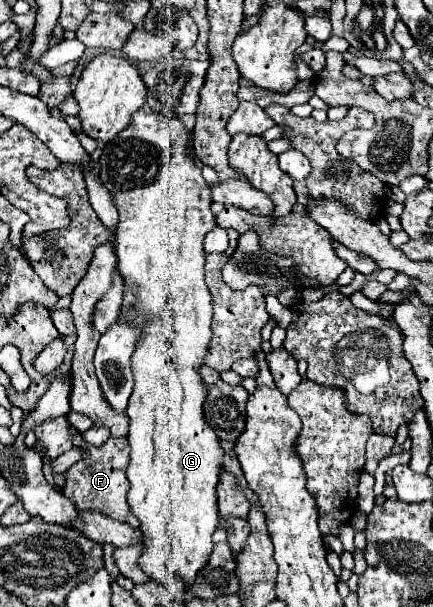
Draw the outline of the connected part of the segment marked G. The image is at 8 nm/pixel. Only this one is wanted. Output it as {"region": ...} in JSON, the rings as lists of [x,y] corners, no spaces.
{"region":[[[137,110],[131,118],[131,124],[117,134],[117,138],[113,138],[113,142],[109,142],[103,150],[101,156],[101,182],[103,186],[109,190],[113,204],[117,206],[119,212],[119,226],[115,232],[117,238],[117,266],[119,272],[125,280],[127,288],[135,288],[139,294],[139,300],[133,304],[137,310],[143,310],[145,314],[151,316],[151,322],[147,326],[143,326],[143,340],[139,342],[137,350],[133,352],[131,358],[131,366],[133,366],[133,376],[135,376],[135,388],[133,394],[129,398],[129,406],[127,406],[127,416],[131,418],[129,422],[129,466],[127,466],[127,480],[129,480],[129,492],[127,492],[127,504],[131,508],[131,512],[137,516],[137,520],[141,522],[141,534],[143,534],[143,554],[139,558],[139,566],[141,570],[155,582],[167,582],[169,578],[181,578],[185,582],[185,586],[189,588],[195,578],[197,572],[209,562],[211,550],[213,550],[213,542],[211,536],[217,528],[217,482],[219,482],[219,470],[221,470],[221,462],[223,462],[223,450],[219,446],[219,438],[213,434],[213,430],[205,424],[203,418],[203,400],[205,400],[205,382],[201,382],[201,376],[197,374],[197,368],[203,364],[203,358],[207,354],[207,346],[211,342],[211,294],[209,288],[205,284],[205,276],[203,276],[203,266],[205,266],[205,250],[203,250],[203,238],[205,234],[215,226],[215,214],[211,212],[211,198],[209,198],[209,186],[205,182],[205,178],[201,176],[201,168],[189,160],[187,156],[187,138],[189,138],[189,130],[183,126],[181,118],[173,118],[173,116],[165,116],[165,114],[147,114],[143,110]]]}

